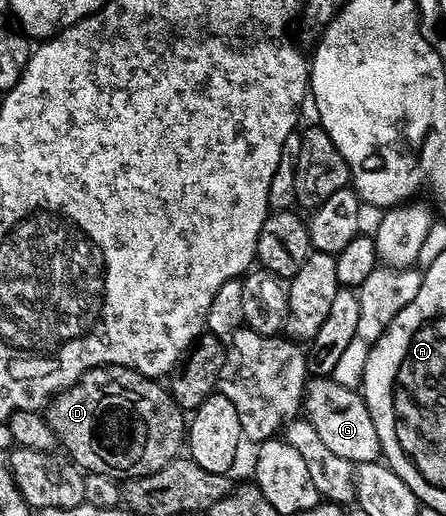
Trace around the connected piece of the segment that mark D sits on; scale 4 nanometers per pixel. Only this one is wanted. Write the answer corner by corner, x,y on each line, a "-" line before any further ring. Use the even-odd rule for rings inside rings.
114,364
83,373
77,383
50,399
43,415
56,434
60,447
69,451
68,459
78,469
109,475
118,482
137,480
141,476
155,474
155,470
163,470
163,466
178,459
180,452
177,451
182,450
187,440
187,416
173,401
173,392
134,368
120,368
-
129,412
133,415
133,432
125,432
129,428

